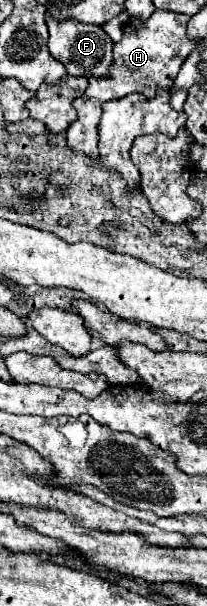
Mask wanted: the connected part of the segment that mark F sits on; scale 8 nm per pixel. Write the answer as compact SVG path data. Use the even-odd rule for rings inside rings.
M48 17L48 49L54 59L64 63L66 71L74 77L108 77L108 69L112 63L112 39L104 33L100 25L84 25L80 21L56 21Z

